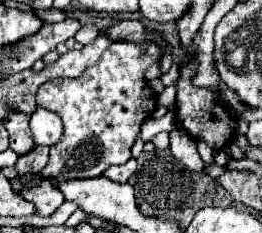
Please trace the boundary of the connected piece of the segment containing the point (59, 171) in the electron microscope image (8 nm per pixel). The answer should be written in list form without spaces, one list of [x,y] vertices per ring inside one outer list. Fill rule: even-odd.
[[[110,43],[110,47],[102,53],[100,61],[86,69],[76,79],[50,79],[44,85],[40,85],[36,93],[36,103],[44,109],[54,111],[64,121],[64,135],[62,139],[50,147],[50,159],[48,165],[38,173],[40,179],[50,179],[54,187],[58,183],[68,179],[88,179],[88,177],[100,177],[108,167],[126,163],[130,155],[130,147],[140,131],[140,125],[152,115],[156,107],[156,95],[148,87],[144,79],[144,71],[158,61],[158,47],[150,43],[146,47],[146,53],[140,55],[140,47],[136,43]]]

